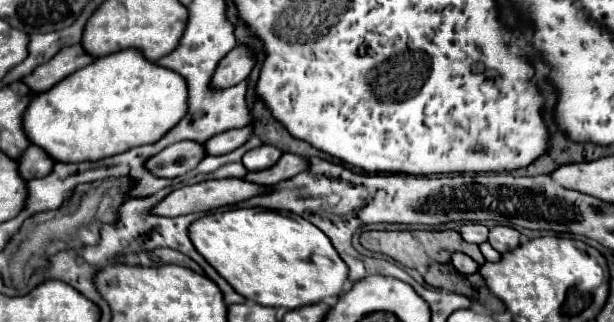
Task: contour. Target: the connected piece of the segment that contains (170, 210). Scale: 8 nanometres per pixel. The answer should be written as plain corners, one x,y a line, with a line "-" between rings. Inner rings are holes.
239,178
207,180
207,182
173,190
159,204
155,204
151,212
155,216
171,216
171,218
191,214
191,212
207,212
211,208
221,208
227,204
247,200
265,190
267,188
243,182

